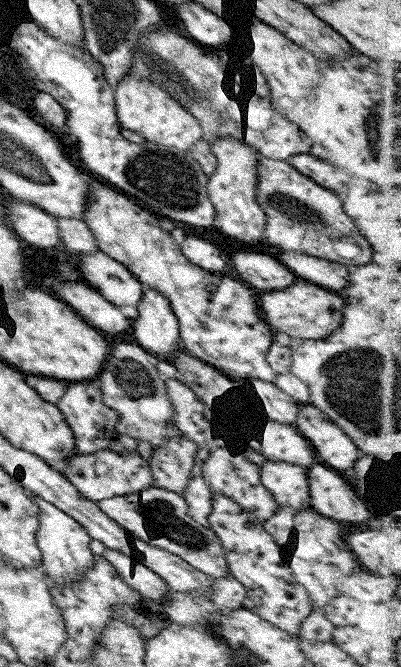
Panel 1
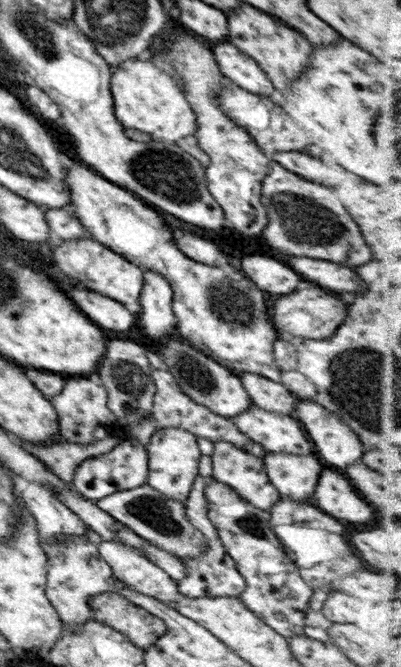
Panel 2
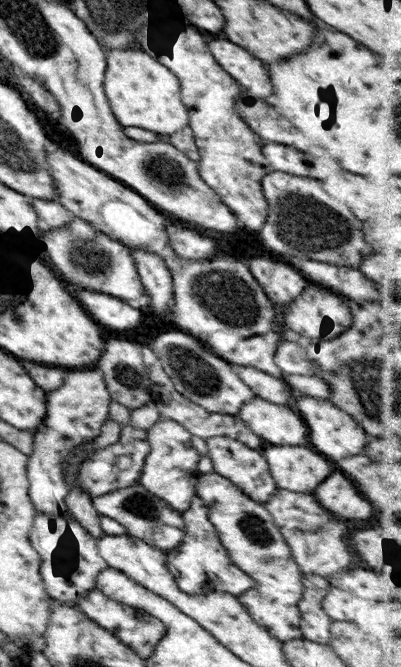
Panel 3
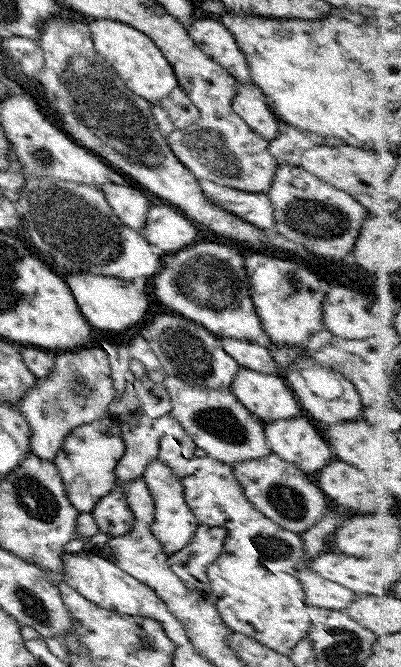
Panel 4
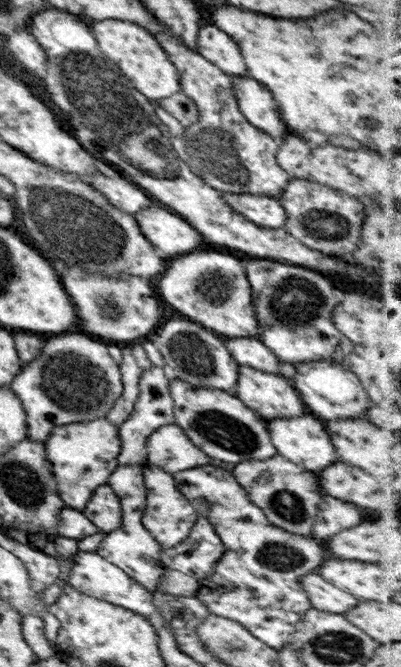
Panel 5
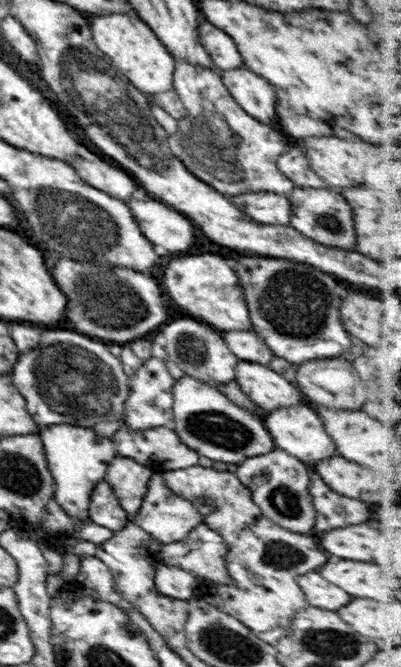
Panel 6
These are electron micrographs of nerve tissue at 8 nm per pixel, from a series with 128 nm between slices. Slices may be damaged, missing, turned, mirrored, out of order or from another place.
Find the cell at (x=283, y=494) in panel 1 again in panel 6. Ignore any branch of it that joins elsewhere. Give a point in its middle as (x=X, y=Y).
(x=299, y=430)

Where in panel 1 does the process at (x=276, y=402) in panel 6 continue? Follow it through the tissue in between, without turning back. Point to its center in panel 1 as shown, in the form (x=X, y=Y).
(x=279, y=442)

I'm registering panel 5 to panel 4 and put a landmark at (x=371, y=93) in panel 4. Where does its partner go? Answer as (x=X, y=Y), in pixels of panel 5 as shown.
(x=376, y=99)

